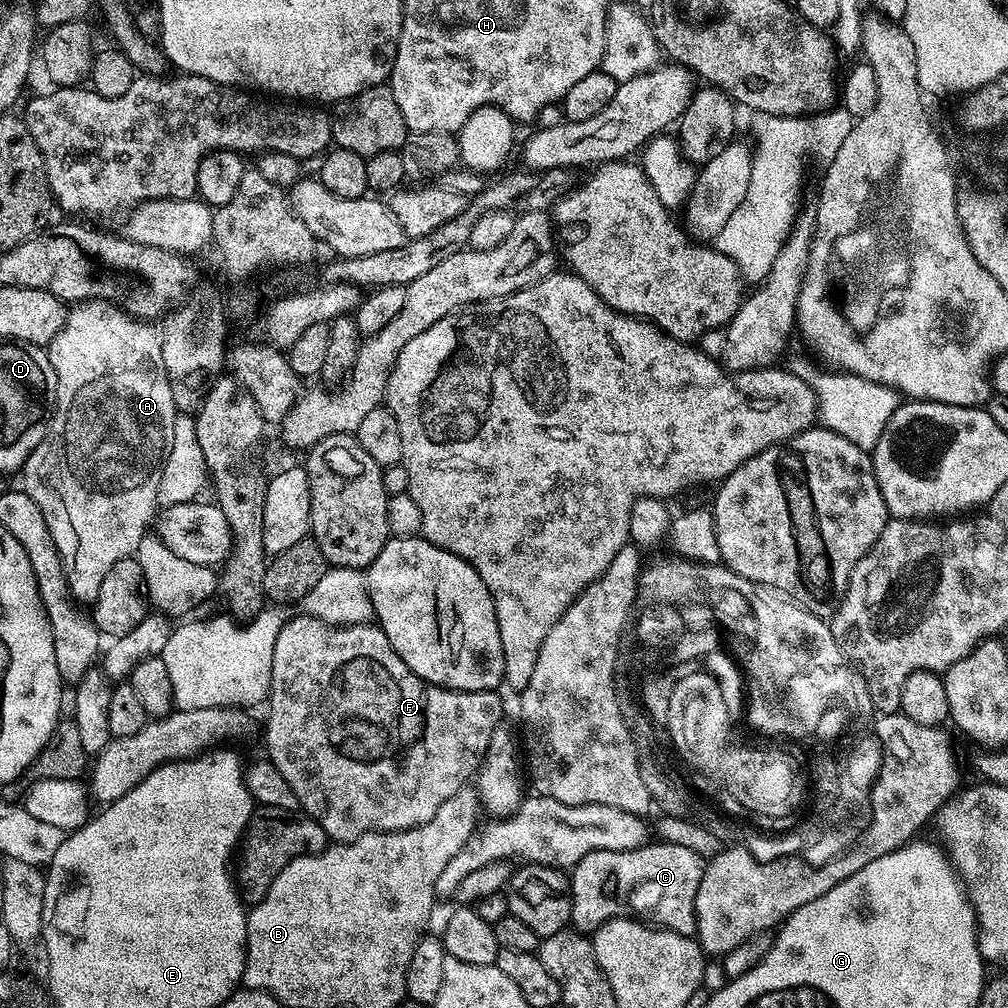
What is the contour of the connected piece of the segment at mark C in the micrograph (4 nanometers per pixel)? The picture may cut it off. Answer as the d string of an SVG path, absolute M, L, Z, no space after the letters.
M649 842L634 850L598 850L586 854L570 872L571 923L591 934L607 920L624 918L629 913L647 918L653 925L669 928L683 936L696 936L696 895L704 873L705 861L693 850L665 842Z

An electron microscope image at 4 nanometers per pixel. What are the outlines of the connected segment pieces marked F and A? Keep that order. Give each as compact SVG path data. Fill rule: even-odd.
M310 614L293 615L282 626L282 630L278 630L278 642L274 642L274 658L272 659L272 677L270 678L270 690L268 691L268 699L266 701L266 709L268 708L268 725L264 728L264 744L268 747L266 752L267 759L278 770L278 774L282 774L282 778L286 778L290 788L294 790L294 794L298 798L300 808L304 815L308 816L314 822L318 822L318 826L322 826L322 830L328 835L329 841L347 842L357 840L362 834L367 832L401 832L407 828L413 828L419 824L430 822L430 818L434 818L434 814L438 810L438 806L442 806L442 802L446 802L446 798L454 798L454 794L458 794L458 790L465 787L479 773L480 765L484 763L484 755L490 746L490 738L494 734L494 730L501 727L504 716L504 704L500 701L500 692L493 690L491 692L455 692L449 688L439 688L437 684L427 684L422 678L418 678L418 674L414 674L414 670L410 670L410 666L406 666L406 662L402 662L402 658L398 658L398 654L394 650L394 646L390 646L390 638L386 638L386 634L375 623L366 624L349 624L347 626L329 626L323 624L321 620L316 619Z
M91 298L77 303L76 308L67 313L64 325L58 334L46 346L50 366L54 366L56 375L56 403L50 412L50 419L46 424L44 439L40 441L31 454L26 458L22 469L24 484L22 490L38 502L38 510L42 510L42 518L46 518L46 526L50 526L50 535L54 537L54 546L58 546L62 566L66 570L68 585L72 591L72 599L84 606L91 606L98 598L98 589L102 586L102 578L112 569L114 562L135 557L138 542L149 531L150 523L157 515L158 493L160 479L166 458L170 454L170 442L174 442L174 422L178 409L174 396L170 390L170 382L166 374L166 366L162 362L162 346L157 329L151 323L129 315L119 304L109 302L103 298Z

